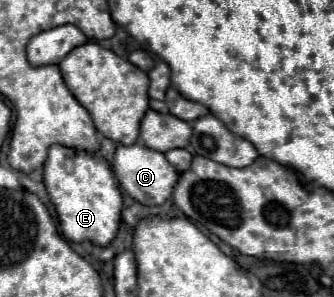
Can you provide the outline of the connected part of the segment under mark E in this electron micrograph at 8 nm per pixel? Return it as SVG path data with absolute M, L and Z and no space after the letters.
M60 144L50 146L44 162L44 186L50 194L50 202L56 208L60 230L66 240L90 240L98 246L106 246L114 240L120 226L122 196L110 166L98 154Z

